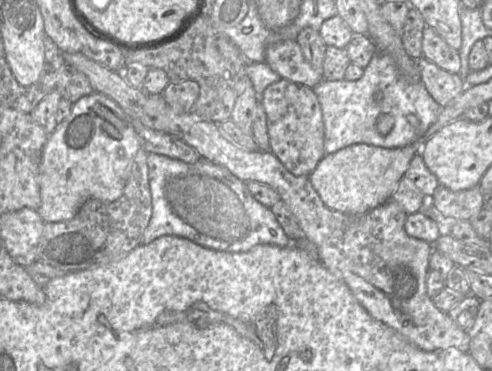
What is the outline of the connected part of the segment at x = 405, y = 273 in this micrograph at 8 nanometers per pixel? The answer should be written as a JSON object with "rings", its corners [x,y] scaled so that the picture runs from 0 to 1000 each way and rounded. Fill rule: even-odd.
{"rings":[[[327,253],[299,259],[301,291],[309,296],[309,310],[323,329],[323,348],[364,369],[394,396],[409,429],[459,450],[488,485],[533,493],[559,509],[600,585],[620,639],[642,660],[646,695],[654,712],[709,774],[756,857],[801,887],[837,930],[860,946],[876,949],[921,935],[953,949],[957,911],[951,892],[933,881],[911,841],[890,833],[868,787],[872,698],[884,674],[878,655],[833,639],[825,628],[823,596],[837,577],[825,574],[795,539],[736,580],[709,580],[671,563],[657,547],[626,474],[596,472],[553,410],[482,394],[449,361],[443,332],[415,323],[392,302],[356,296]]]}

